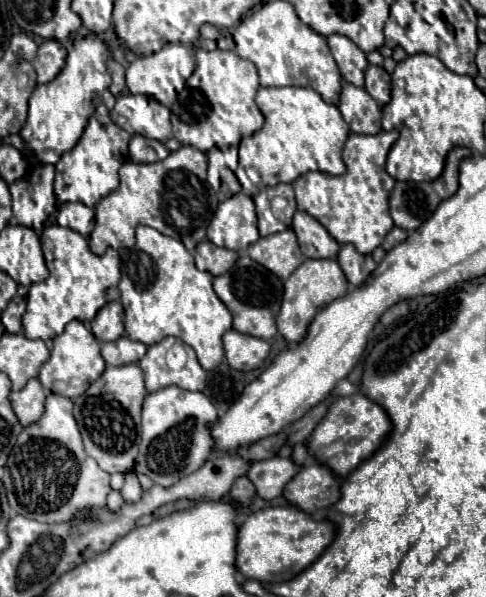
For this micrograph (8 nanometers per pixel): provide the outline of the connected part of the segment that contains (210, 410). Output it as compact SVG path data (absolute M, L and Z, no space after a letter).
M167 386L147 394L143 402L143 438L135 472L149 476L159 486L173 486L179 478L193 474L213 452L213 438L207 422L217 420L217 410L203 392L189 392Z

